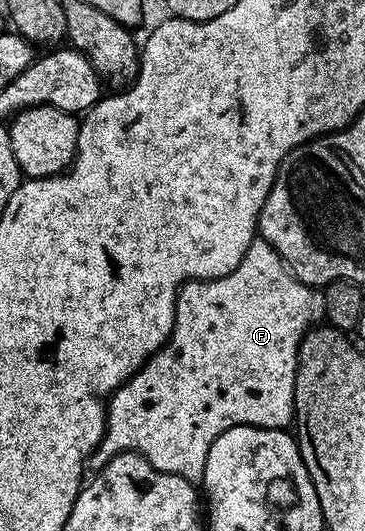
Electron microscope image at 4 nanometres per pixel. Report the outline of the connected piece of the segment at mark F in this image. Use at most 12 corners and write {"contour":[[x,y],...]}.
{"contour":[[260,236],[185,283],[91,455],[197,484],[236,426],[294,421],[323,314]]}

